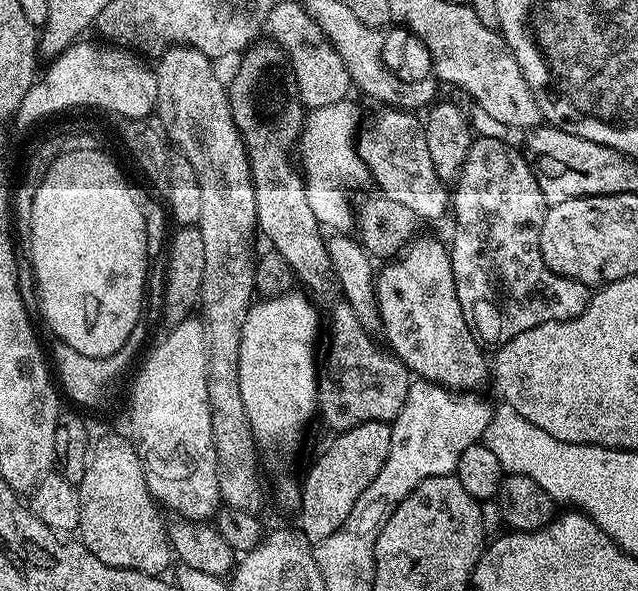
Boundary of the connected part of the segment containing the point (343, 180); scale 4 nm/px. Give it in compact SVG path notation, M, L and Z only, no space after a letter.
M346 99L328 107L321 107L310 110L306 114L305 125L301 130L299 142L299 163L302 176L305 178L307 187L307 201L311 206L311 211L315 212L318 224L324 228L331 227L334 232L341 235L350 234L356 224L355 209L353 203L349 201L349 193L345 189L348 185L351 189L357 189L370 182L369 169L359 156L355 144L361 122L359 123L359 109L351 103L352 100Z

